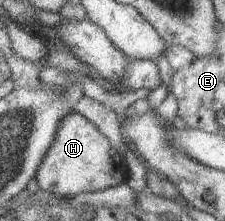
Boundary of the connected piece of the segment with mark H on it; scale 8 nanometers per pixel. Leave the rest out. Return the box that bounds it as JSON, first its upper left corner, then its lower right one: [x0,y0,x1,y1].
[35,111,127,198]

